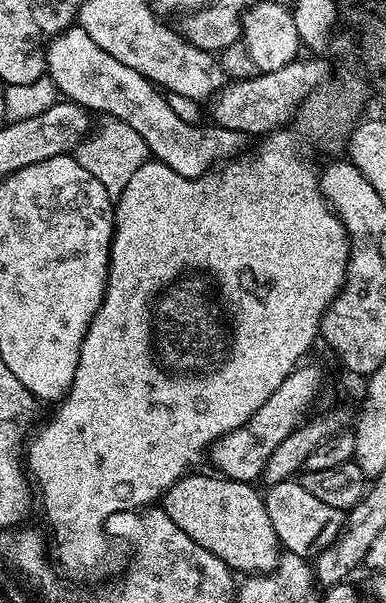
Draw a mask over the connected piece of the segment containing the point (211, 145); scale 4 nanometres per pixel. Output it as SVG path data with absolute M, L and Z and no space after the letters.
M79 26L68 28L46 44L46 75L56 83L61 97L87 108L91 113L102 112L128 124L148 144L155 159L170 166L182 178L198 178L211 172L221 162L243 153L245 137L234 130L215 126L203 128L183 120L172 109L173 101L157 85L151 84L138 70L130 70L118 58L113 58L94 43L94 38Z

